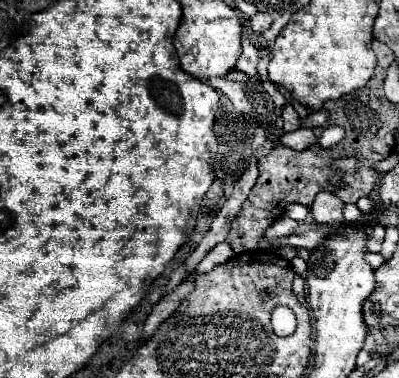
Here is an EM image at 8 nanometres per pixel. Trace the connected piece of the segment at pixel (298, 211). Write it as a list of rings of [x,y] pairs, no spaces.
[[[291,203],[286,206],[285,214],[288,217],[293,218],[293,220],[301,222],[309,216],[309,208],[307,208],[307,206],[303,206],[303,204]]]

